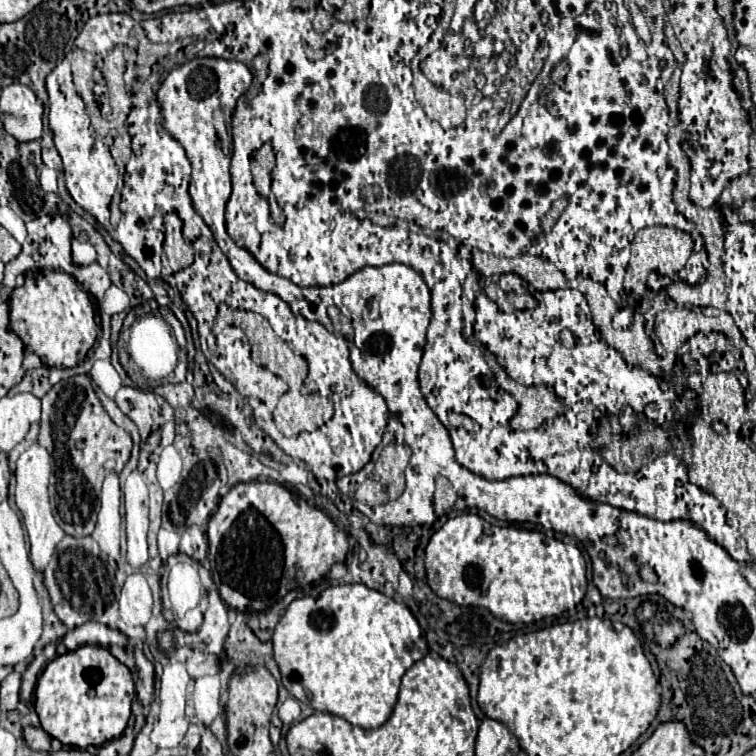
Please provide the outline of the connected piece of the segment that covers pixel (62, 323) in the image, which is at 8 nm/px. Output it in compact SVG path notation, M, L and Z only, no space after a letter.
M40 270L34 276L30 276L28 272L24 286L16 288L10 296L10 322L12 322L10 324L12 330L24 342L24 352L34 352L40 356L40 360L46 366L56 366L56 368L72 368L78 362L82 362L98 338L98 324L94 320L94 304L88 292L84 292L82 286L76 282L76 278L72 278L66 272Z

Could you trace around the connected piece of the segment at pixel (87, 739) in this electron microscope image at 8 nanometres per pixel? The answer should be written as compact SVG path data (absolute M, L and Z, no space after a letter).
M80 646L74 652L54 658L46 666L46 670L42 672L42 676L36 684L34 706L36 706L36 714L40 718L42 728L52 738L58 738L64 746L88 748L88 746L102 746L104 742L110 742L124 732L128 718L130 718L132 696L134 696L132 672L122 662L118 662L102 646Z

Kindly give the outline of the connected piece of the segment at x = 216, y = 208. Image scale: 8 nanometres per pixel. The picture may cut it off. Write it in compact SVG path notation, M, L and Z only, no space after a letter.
M194 58L174 68L158 90L158 102L162 106L164 124L166 130L172 134L172 138L176 138L184 146L188 160L192 164L190 196L194 202L194 210L212 230L218 246L228 256L238 278L250 282L262 292L280 296L280 276L262 268L260 262L248 250L236 246L236 242L226 232L224 208L232 192L230 174L232 137L229 134L229 120L222 108L219 107L214 111L214 106L220 106L224 96L224 92L220 92L218 88L220 84L246 84L248 90L252 84L252 72L242 62L222 58Z

